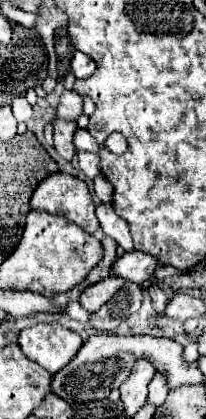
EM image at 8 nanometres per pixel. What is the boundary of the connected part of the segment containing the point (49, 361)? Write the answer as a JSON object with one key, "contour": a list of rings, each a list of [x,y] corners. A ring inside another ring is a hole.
{"contour":[[[39,323],[19,333],[21,351],[51,375],[63,369],[81,349],[81,337],[59,323]]]}

